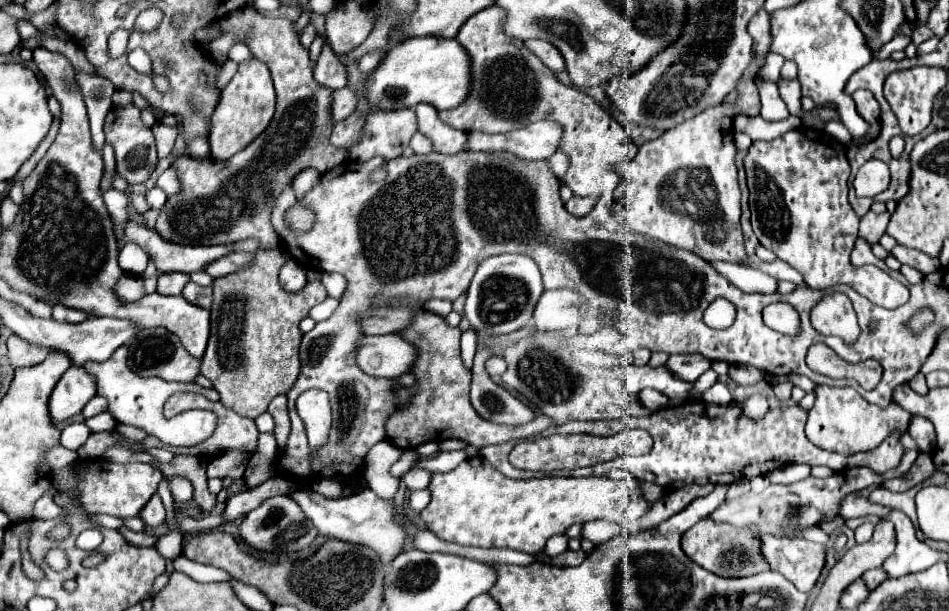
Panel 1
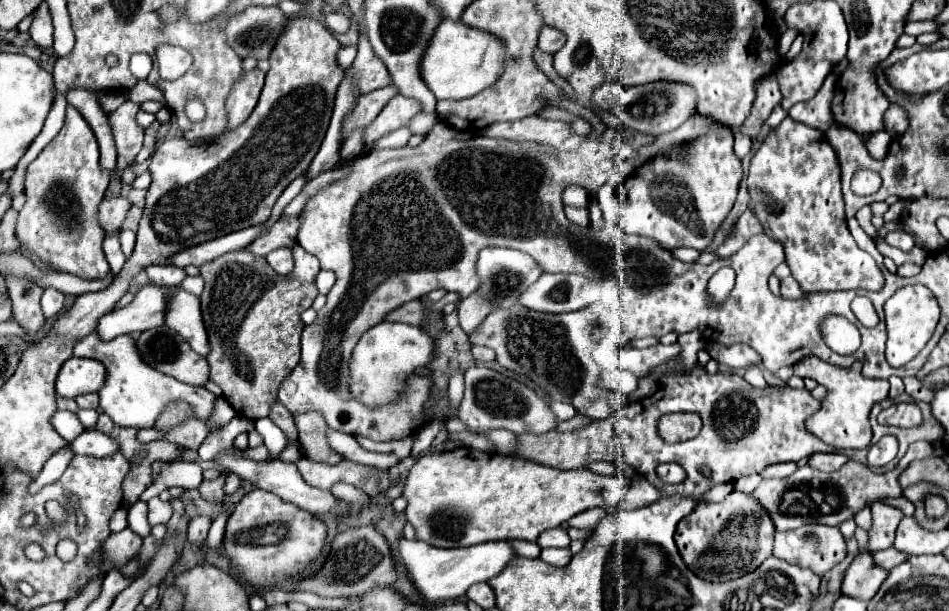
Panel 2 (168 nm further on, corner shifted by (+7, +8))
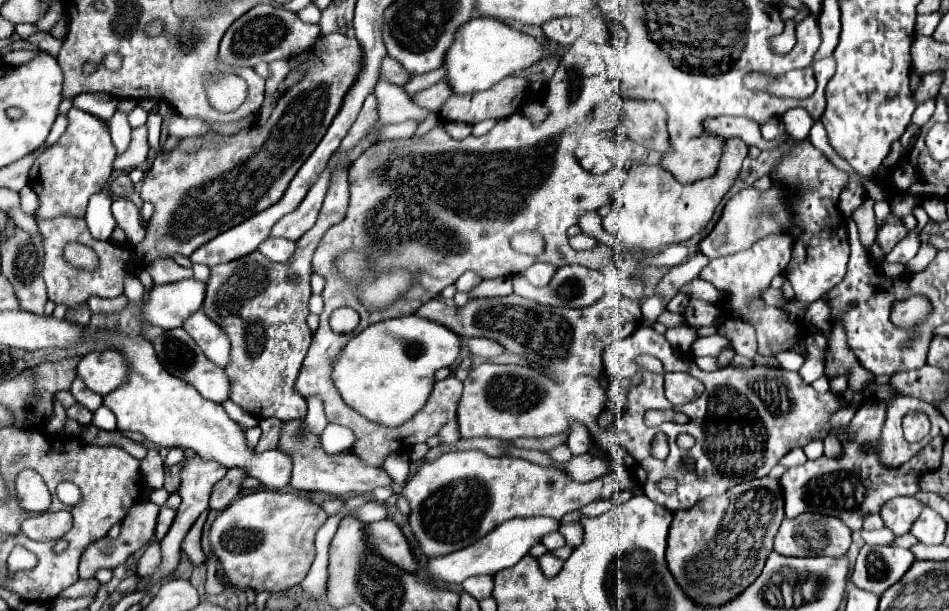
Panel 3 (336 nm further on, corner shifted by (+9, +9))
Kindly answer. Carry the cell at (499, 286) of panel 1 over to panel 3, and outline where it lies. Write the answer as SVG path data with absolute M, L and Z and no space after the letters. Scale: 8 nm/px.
M536 262L536 264L532 264L530 268L522 270L522 276L526 276L526 278L528 278L528 282L530 282L530 284L534 284L534 286L546 286L554 272L556 272L556 270L554 270L554 266L544 264L544 262Z

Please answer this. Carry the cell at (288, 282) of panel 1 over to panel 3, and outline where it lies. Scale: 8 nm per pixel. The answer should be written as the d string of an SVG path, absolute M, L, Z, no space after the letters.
M268 238L260 244L258 248L266 258L270 258L272 262L288 262L288 258L294 254L296 250L296 242L286 240L286 238Z

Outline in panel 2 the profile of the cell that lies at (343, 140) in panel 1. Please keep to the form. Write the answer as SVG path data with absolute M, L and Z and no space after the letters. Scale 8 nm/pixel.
M394 85L360 95L356 109L350 113L350 117L344 123L344 137L348 137L350 131L356 127L366 127L394 95L398 95L398 87L394 87Z

